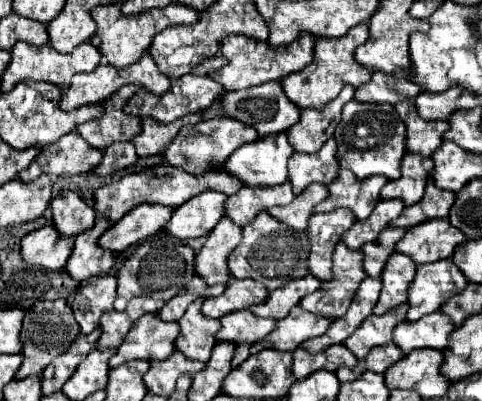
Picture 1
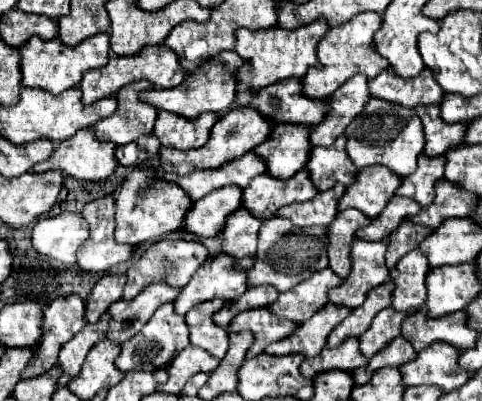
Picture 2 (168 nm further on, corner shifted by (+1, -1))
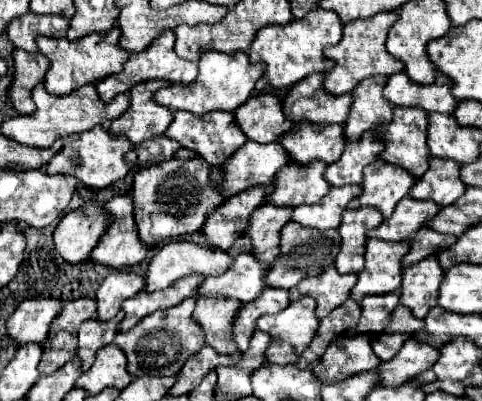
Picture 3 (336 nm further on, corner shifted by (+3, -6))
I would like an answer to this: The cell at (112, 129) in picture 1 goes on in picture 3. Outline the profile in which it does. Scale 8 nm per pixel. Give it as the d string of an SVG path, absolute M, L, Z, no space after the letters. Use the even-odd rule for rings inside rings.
M166 80L140 82L130 90L130 108L110 122L108 132L112 136L126 136L128 142L140 144L164 134L164 128L172 122L172 112L152 100L154 92L168 86Z

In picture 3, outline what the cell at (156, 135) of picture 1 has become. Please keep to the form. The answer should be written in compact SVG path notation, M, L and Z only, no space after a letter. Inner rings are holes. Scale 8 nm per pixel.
M176 112L164 136L176 140L182 148L198 152L208 164L216 166L216 164L222 164L230 156L230 152L236 152L236 148L240 148L246 142L244 136L240 136L240 128L236 128L232 120L234 116L230 112L210 112L208 116L202 116L202 118L192 118L188 116L188 112Z

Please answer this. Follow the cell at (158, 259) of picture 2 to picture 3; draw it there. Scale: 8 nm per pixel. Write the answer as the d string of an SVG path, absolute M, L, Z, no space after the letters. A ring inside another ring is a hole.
M170 242L166 246L162 246L156 256L152 258L148 272L146 272L146 292L154 292L154 290L162 290L166 286L170 286L174 280L190 276L190 274L214 274L214 272L224 272L224 268L228 268L228 264L232 264L232 258L220 250L220 248L208 248L208 246L198 246L194 242Z

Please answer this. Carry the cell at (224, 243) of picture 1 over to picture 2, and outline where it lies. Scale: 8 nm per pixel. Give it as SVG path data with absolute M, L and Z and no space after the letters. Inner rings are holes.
M240 207L226 221L224 231L218 235L224 241L224 253L236 259L236 269L246 271L254 265L254 251L258 249L258 229L262 219L254 219L250 211Z

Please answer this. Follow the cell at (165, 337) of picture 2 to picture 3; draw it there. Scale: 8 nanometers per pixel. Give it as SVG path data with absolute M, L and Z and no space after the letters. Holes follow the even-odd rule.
M194 298L182 300L180 304L166 308L166 310L156 310L152 314L148 314L144 320L140 320L140 324L136 324L136 328L124 332L124 334L116 334L114 344L120 346L128 358L128 374L132 378L140 378L140 376L176 376L178 370L182 368L184 360L188 360L188 356L196 354L202 346L204 346L204 336L200 332L200 328L196 328L196 324L192 324L192 312L194 312Z

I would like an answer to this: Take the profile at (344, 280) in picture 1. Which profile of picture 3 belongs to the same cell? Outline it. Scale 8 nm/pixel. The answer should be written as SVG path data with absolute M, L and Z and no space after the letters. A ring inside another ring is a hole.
M370 238L366 242L364 270L358 272L358 282L352 288L350 298L362 302L366 296L388 294L400 288L400 256L404 256L404 252L408 252L406 242L386 242Z

